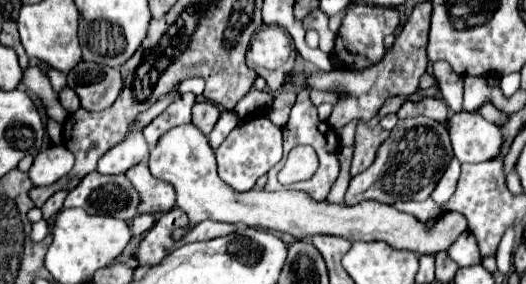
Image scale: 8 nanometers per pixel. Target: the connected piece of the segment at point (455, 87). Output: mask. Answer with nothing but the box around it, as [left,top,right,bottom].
[433,61,463,111]

